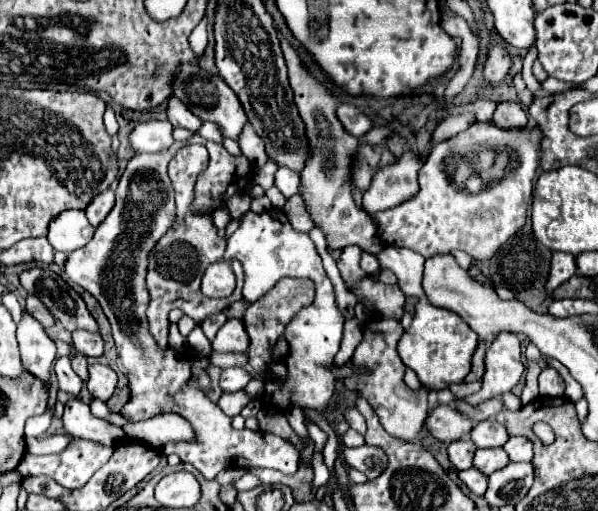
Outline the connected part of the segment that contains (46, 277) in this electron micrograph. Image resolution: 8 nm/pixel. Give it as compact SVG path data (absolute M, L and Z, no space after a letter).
M29 269L19 277L27 293L39 297L67 331L97 331L97 321L87 311L81 295L73 291L57 273L49 269Z

